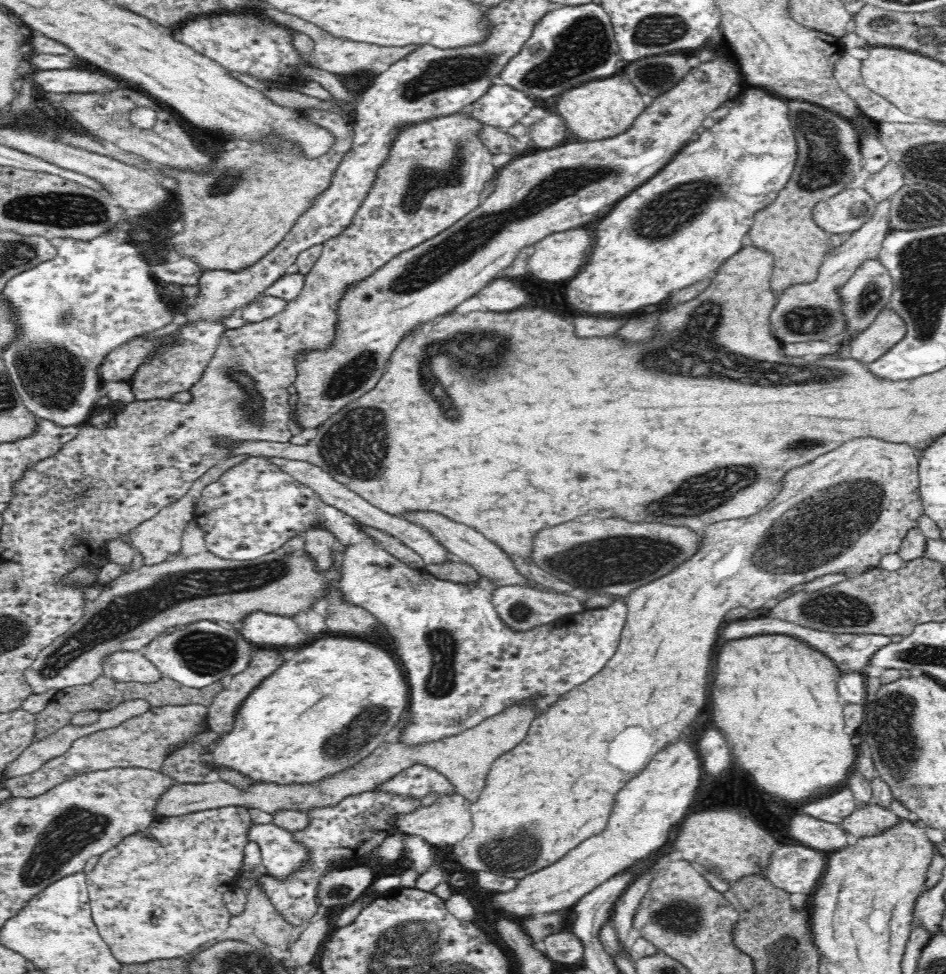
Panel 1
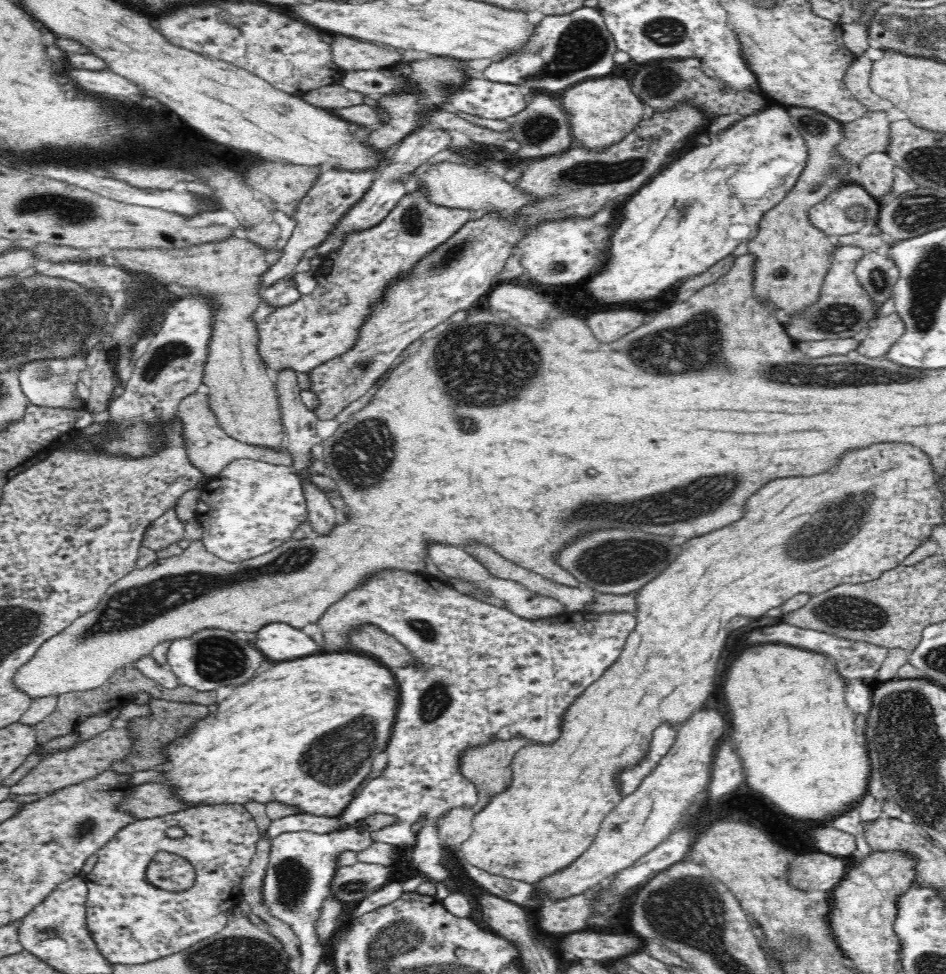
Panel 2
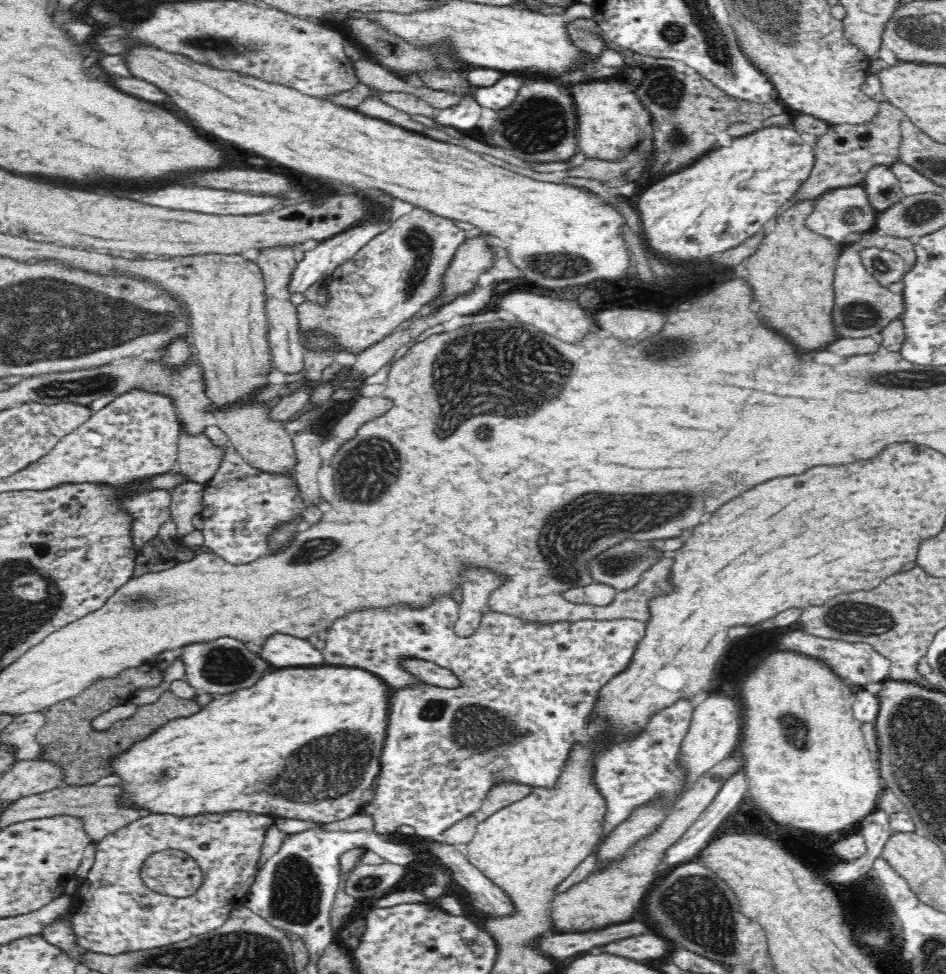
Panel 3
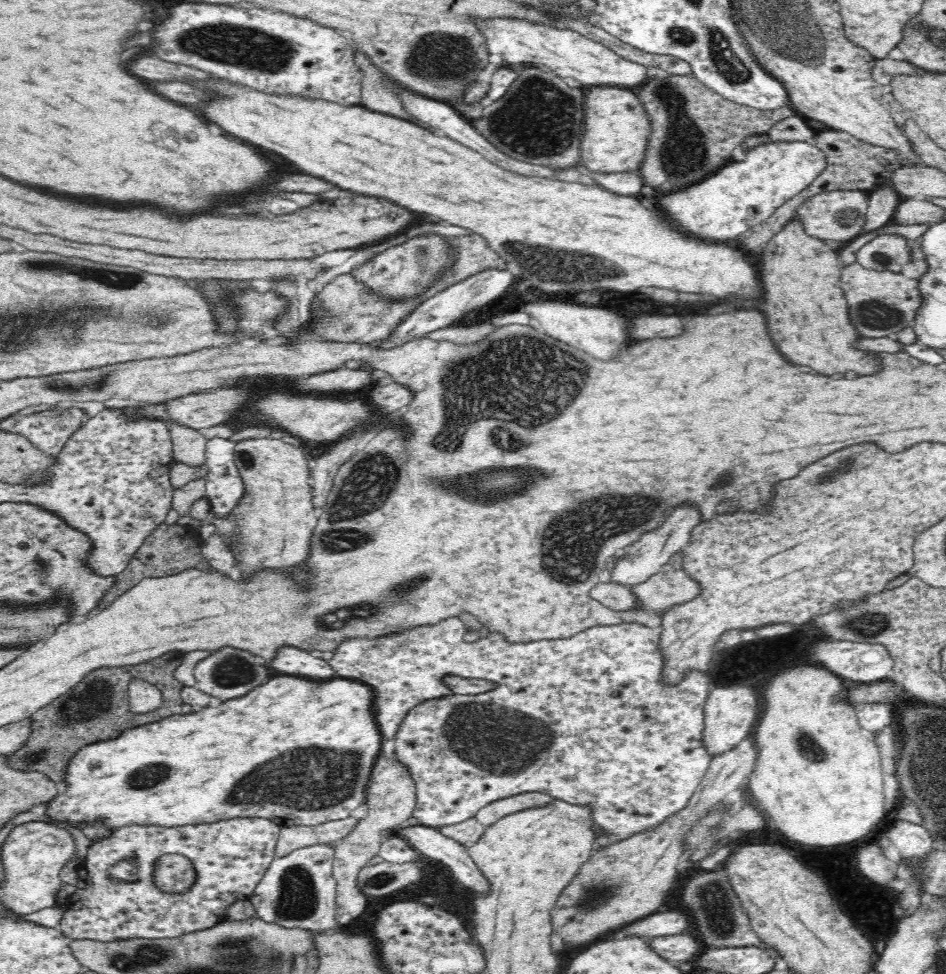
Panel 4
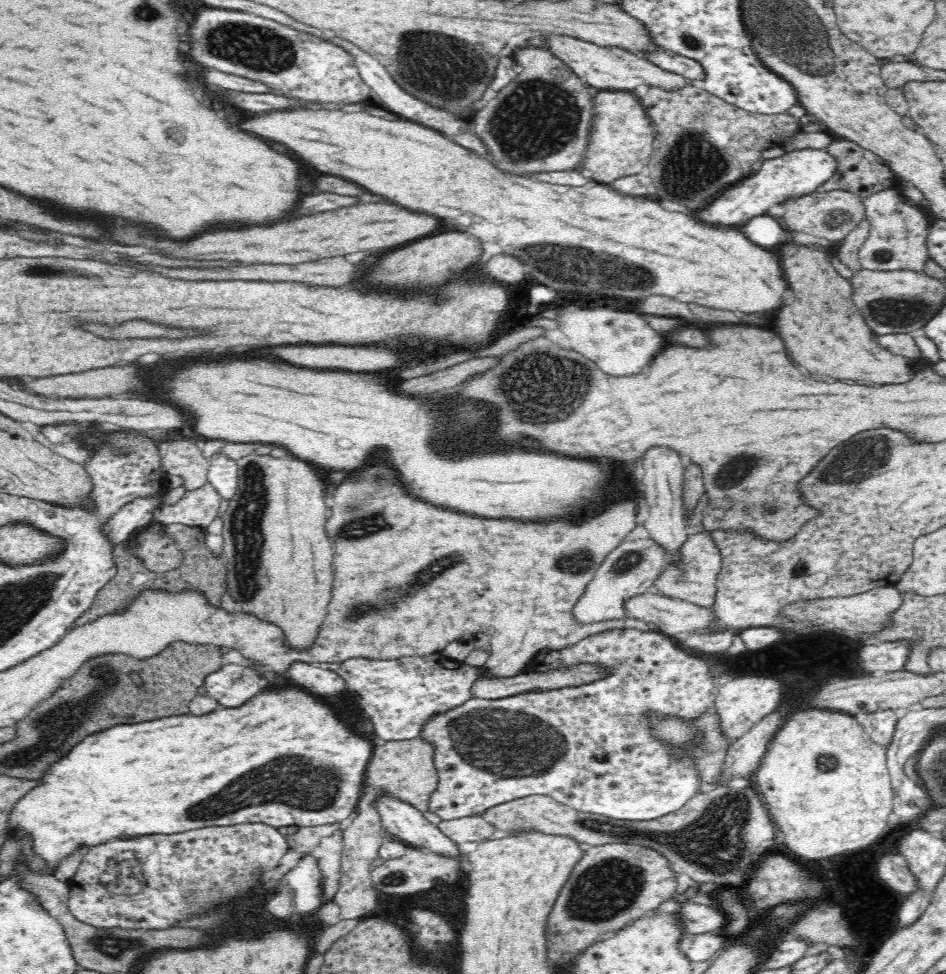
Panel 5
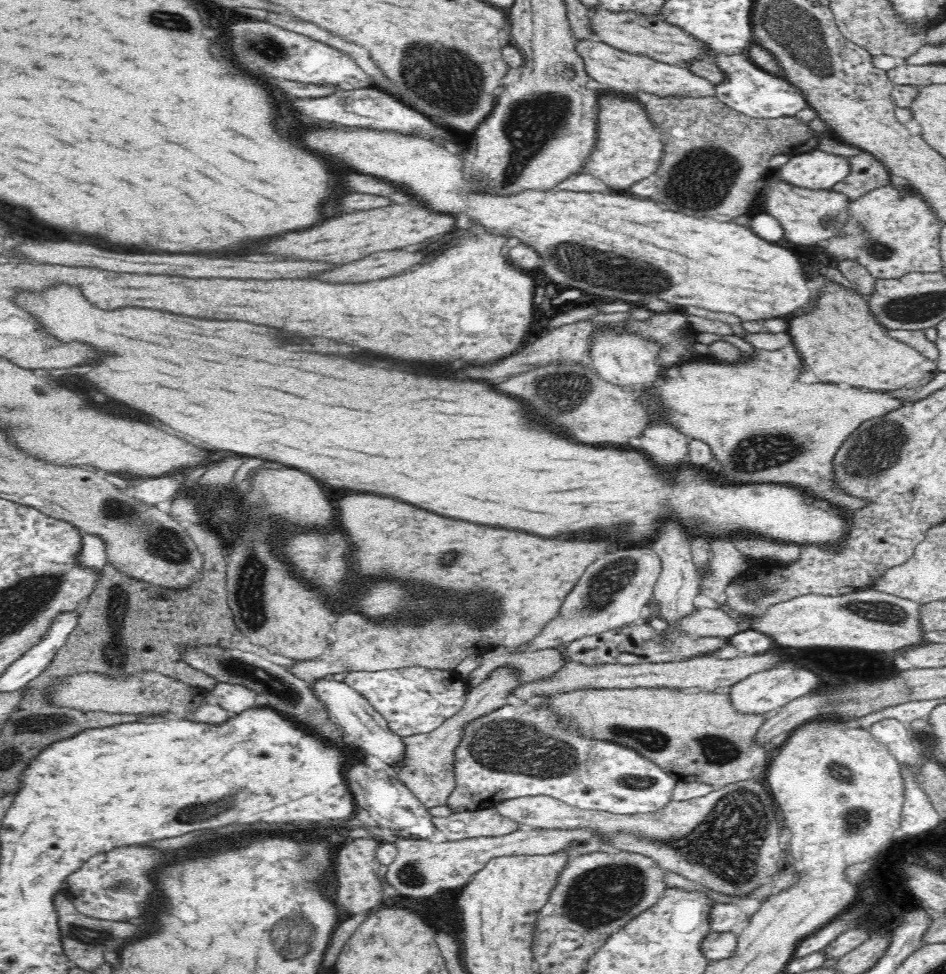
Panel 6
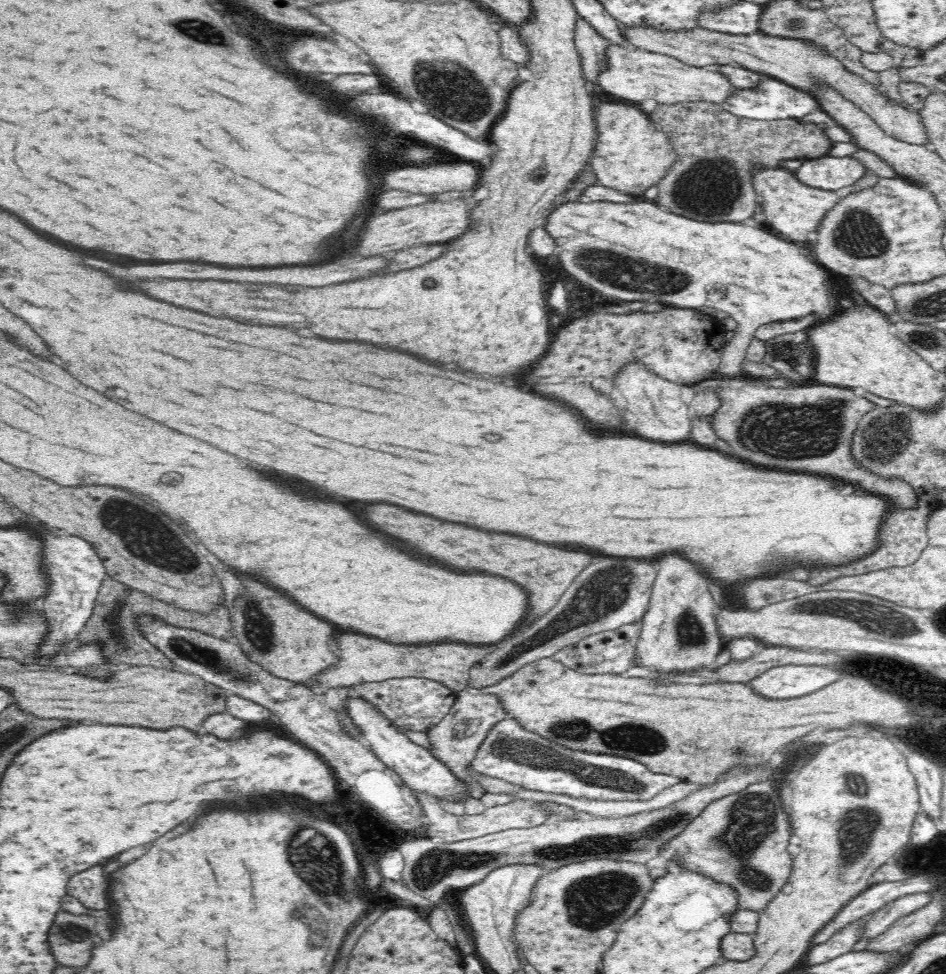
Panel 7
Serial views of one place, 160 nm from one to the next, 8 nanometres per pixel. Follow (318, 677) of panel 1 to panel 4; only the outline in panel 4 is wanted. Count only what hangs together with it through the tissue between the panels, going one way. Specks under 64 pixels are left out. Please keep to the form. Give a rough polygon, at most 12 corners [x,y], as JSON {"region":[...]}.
{"region":[[354,679],[86,744],[45,815],[114,832],[280,827],[364,803],[383,736]]}

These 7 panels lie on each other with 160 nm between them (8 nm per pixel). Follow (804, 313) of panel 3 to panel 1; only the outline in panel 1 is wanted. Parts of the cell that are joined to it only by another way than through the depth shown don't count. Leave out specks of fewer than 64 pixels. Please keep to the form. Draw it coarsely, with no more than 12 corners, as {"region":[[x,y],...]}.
{"region":[[789,100],[796,170],[754,216],[771,289],[816,280],[832,245],[818,202],[862,168],[852,121]]}

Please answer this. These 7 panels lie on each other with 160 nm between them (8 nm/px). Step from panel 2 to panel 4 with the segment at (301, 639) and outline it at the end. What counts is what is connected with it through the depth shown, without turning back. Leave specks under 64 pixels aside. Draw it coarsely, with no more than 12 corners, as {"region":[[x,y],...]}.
{"region":[[296,647],[279,648],[271,665],[290,676],[330,680],[328,661]]}

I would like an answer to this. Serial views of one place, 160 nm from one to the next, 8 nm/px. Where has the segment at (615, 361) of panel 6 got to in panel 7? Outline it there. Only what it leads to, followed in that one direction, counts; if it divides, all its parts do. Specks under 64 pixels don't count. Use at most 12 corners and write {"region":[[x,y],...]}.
{"region":[[628,363],[614,378],[624,430],[656,442],[690,436],[674,383]]}

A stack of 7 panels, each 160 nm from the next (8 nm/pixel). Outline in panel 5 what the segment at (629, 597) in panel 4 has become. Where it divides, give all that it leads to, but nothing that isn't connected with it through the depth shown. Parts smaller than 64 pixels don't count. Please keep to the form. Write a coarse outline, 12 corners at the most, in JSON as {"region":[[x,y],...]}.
{"region":[[642,594],[629,617],[667,636],[716,633],[713,607]]}

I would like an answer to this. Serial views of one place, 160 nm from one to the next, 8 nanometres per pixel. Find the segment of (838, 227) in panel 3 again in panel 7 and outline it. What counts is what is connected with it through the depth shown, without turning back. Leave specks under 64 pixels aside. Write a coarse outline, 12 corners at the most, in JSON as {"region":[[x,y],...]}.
{"region":[[794,171],[750,172],[766,222],[804,242],[839,200]]}

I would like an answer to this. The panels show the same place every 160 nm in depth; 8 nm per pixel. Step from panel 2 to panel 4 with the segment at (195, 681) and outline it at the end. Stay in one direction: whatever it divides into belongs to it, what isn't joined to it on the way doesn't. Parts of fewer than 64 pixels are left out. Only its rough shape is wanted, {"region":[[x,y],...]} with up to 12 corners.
{"region":[[226,647],[194,667],[197,690],[222,700],[266,684],[270,672]]}

